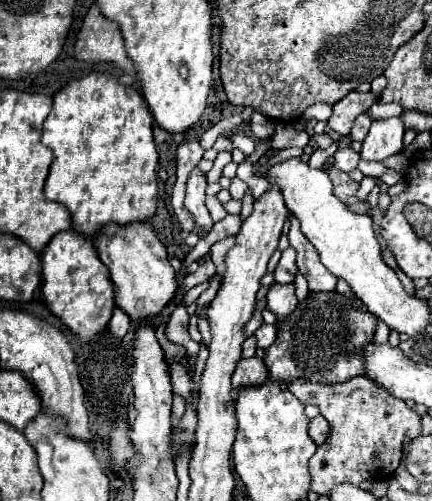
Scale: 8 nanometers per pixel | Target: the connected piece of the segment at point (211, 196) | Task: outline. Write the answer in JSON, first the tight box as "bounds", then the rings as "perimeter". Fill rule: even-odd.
{"bounds":[206,184,228,222],"perimeter":[[[210,184],[208,188],[206,188],[206,206],[208,206],[208,210],[210,210],[210,216],[212,216],[212,220],[214,222],[218,222],[218,220],[222,220],[228,212],[224,210],[224,206],[216,200],[216,192],[220,190],[220,184]]]}

